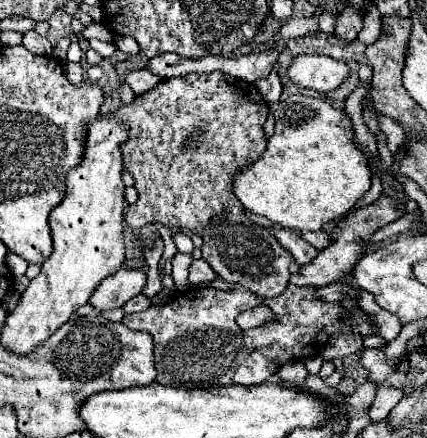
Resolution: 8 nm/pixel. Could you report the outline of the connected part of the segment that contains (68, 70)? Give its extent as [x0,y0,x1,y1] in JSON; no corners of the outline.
[63,62,84,83]

